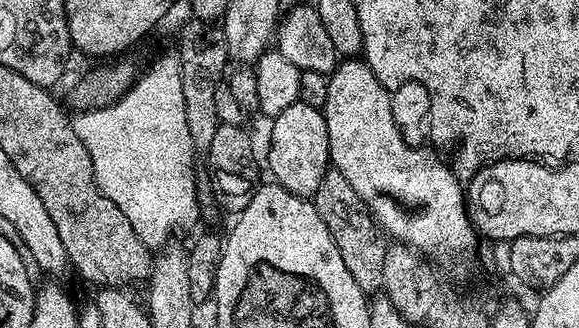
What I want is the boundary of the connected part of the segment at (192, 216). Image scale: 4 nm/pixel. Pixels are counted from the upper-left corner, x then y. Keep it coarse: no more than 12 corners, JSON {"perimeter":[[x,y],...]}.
{"perimeter":[[155,59],[75,136],[150,251],[198,221],[181,60]]}

